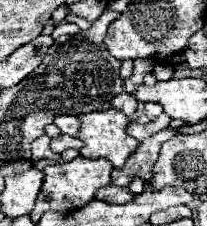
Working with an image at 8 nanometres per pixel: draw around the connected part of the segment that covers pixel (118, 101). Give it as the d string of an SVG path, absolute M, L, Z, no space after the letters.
M121 92L119 96L113 96L111 106L113 106L113 108L117 108L117 110L121 110L125 116L133 118L133 116L135 116L135 112L137 112L137 108L139 108L139 102L135 100L135 96L133 96L133 94Z

